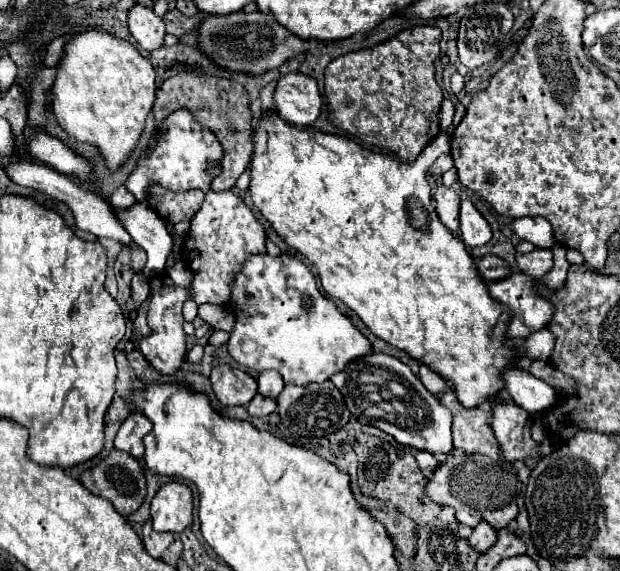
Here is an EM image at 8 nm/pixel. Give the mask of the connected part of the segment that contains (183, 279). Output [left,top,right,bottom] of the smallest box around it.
[166,263,192,287]

